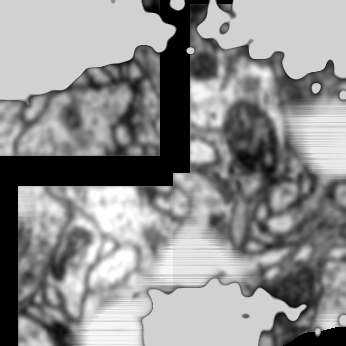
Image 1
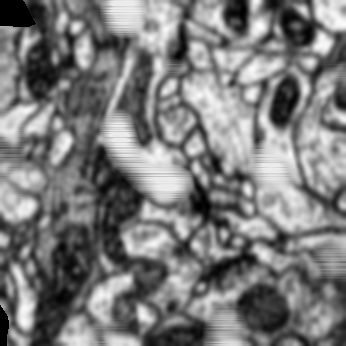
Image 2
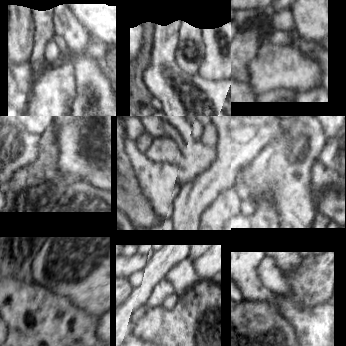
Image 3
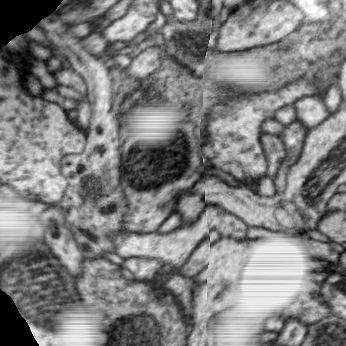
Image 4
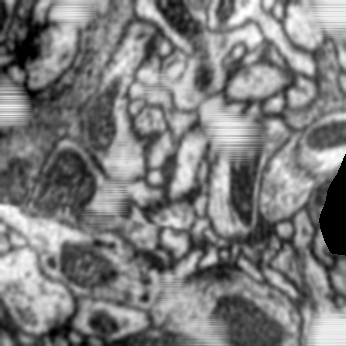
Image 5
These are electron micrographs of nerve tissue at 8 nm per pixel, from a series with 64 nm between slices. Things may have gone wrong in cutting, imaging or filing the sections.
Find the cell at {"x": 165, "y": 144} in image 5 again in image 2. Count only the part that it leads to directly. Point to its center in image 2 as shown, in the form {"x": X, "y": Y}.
{"x": 196, "y": 146}

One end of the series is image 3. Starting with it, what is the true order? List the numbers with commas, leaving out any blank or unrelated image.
3, 4, 5, 2, 1

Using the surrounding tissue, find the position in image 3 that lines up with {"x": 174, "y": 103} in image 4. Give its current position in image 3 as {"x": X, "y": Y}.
{"x": 43, "y": 179}

